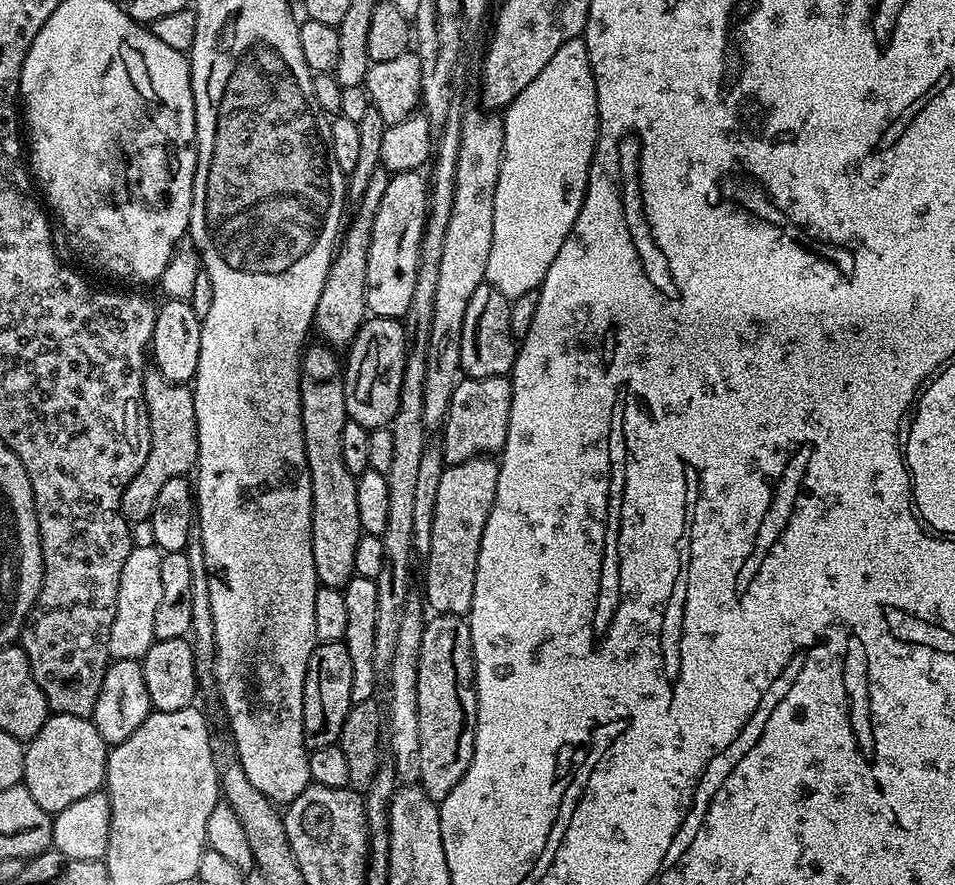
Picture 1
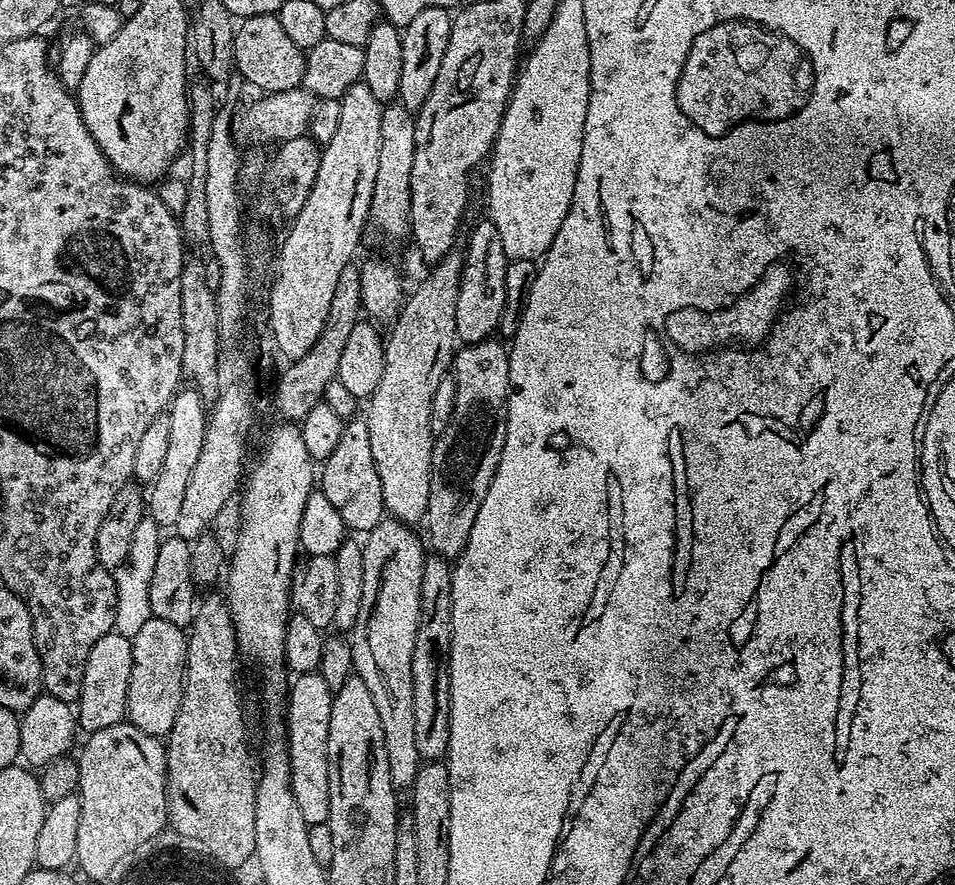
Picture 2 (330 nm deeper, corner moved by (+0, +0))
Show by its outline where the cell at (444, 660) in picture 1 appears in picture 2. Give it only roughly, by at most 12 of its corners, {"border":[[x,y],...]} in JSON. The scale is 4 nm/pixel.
{"border":[[453,565],[422,566],[410,641],[414,742],[447,753]]}

